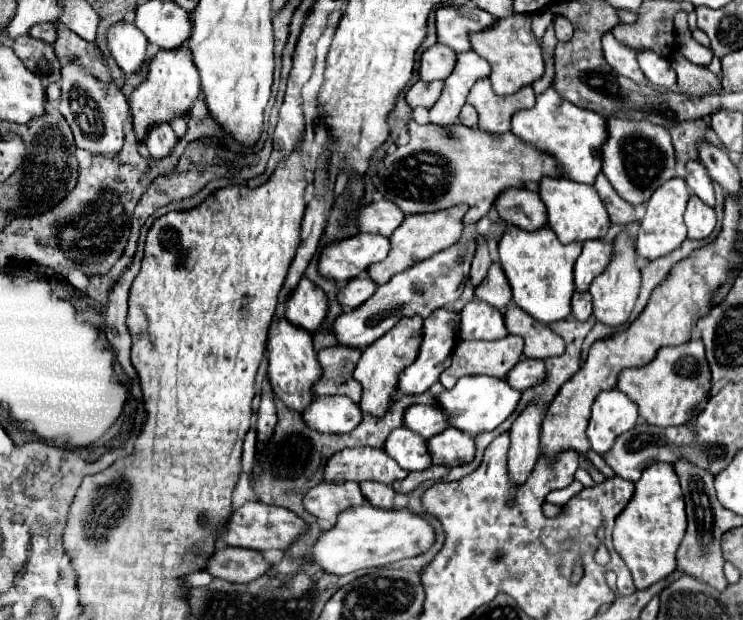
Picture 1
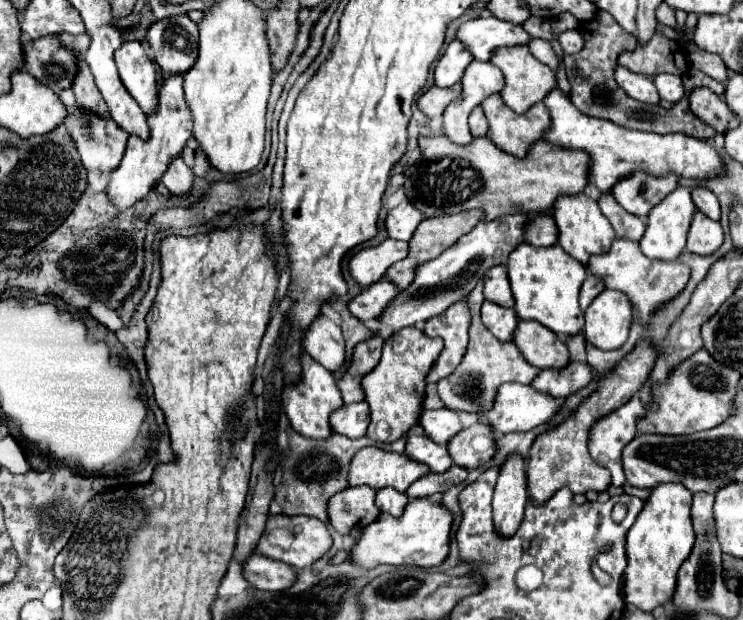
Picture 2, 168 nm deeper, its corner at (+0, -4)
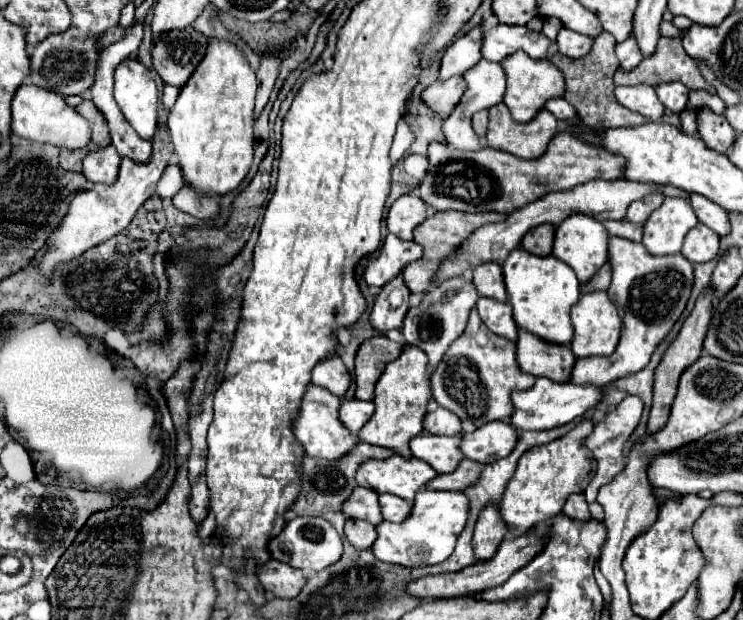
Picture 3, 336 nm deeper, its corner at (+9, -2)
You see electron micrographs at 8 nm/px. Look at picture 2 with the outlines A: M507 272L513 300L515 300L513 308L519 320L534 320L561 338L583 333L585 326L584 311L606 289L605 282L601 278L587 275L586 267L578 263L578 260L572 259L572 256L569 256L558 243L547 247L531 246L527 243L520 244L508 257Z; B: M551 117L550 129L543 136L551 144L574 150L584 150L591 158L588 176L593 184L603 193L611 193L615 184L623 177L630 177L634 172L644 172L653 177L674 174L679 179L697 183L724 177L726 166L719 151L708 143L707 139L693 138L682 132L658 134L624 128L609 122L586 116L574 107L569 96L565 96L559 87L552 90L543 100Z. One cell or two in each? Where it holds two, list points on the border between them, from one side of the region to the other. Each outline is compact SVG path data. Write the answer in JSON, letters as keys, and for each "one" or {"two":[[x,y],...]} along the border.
{"A":{"two":[[586,274],[578,292],[578,302],[583,311]]},"B":"one"}

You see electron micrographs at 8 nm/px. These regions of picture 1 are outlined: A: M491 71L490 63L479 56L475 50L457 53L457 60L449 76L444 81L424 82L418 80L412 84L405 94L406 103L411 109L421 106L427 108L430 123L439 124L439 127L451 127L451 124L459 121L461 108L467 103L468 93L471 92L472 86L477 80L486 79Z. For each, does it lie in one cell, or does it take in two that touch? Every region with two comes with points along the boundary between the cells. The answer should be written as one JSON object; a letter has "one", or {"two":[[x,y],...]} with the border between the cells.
{"A":{"two":[[443,81],[442,91],[428,109]]}}

